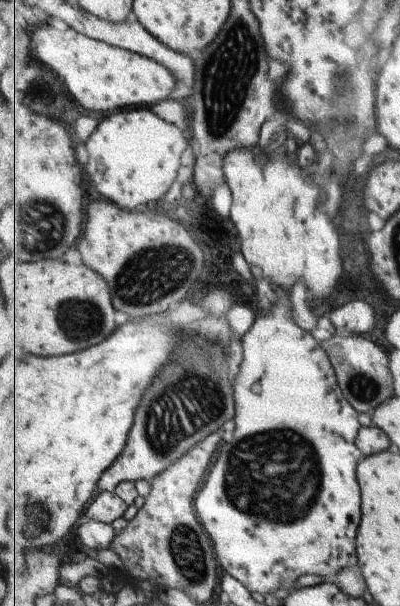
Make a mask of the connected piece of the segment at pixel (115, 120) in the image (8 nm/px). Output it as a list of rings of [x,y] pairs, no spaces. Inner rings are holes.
[[[130,108],[104,119],[88,141],[88,175],[94,187],[110,201],[128,210],[162,199],[178,177],[182,155],[188,149],[180,127],[164,121],[150,108]]]

